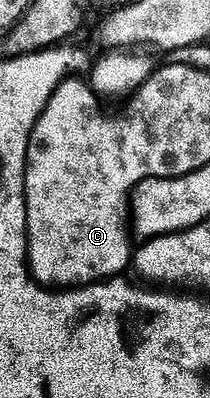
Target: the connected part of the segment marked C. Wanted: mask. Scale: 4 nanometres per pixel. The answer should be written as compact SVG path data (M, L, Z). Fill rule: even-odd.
M68 77L60 84L54 92L52 99L46 105L45 111L42 112L40 119L36 123L36 127L29 137L28 162L25 169L25 201L28 210L28 255L27 264L31 270L33 280L44 283L82 283L88 279L100 281L99 275L106 275L110 279L123 276L124 270L129 270L133 260L134 244L128 240L128 231L130 235L130 196L136 190L136 186L143 179L172 179L172 171L176 171L176 167L172 167L172 163L168 163L168 159L156 159L156 155L152 155L152 151L156 151L156 147L148 147L148 143L152 143L152 139L148 139L148 131L144 131L144 127L136 127L136 119L132 119L132 123L124 123L124 143L120 143L120 139L116 139L116 143L112 143L112 127L116 127L117 119L112 115L103 115L100 112L101 100L93 91L87 82L84 83L79 77ZM128 127L136 127L136 135L132 135L132 131L128 131Z

